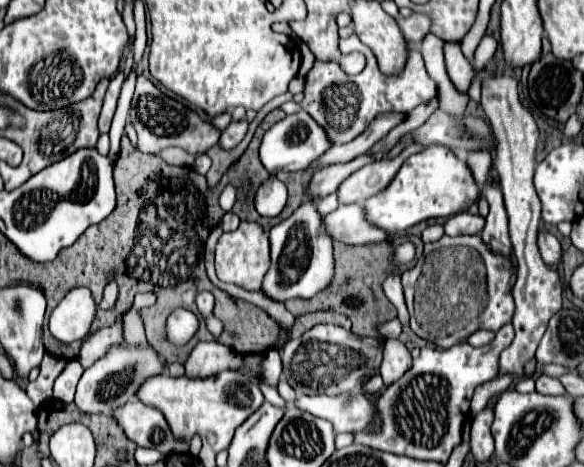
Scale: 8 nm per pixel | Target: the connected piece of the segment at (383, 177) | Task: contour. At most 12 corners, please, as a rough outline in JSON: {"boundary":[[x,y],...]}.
{"boundary":[[407,146],[401,156],[373,162],[339,186],[339,202],[365,202],[389,186],[409,154]]}

